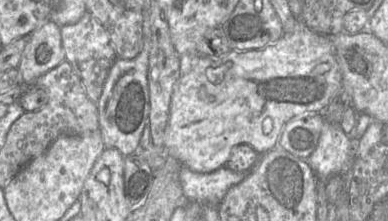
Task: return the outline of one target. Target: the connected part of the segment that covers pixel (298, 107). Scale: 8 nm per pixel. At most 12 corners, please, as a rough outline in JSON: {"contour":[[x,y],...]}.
{"contour":[[301,19],[265,47],[199,55],[164,148],[200,173],[263,155],[341,88]]}

